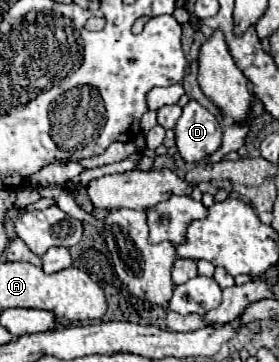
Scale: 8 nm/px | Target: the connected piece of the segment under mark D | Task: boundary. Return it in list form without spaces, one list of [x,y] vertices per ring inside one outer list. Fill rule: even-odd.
[[[189,101],[183,107],[183,115],[173,131],[177,151],[187,163],[199,163],[221,147],[223,129],[217,117],[197,101]]]

